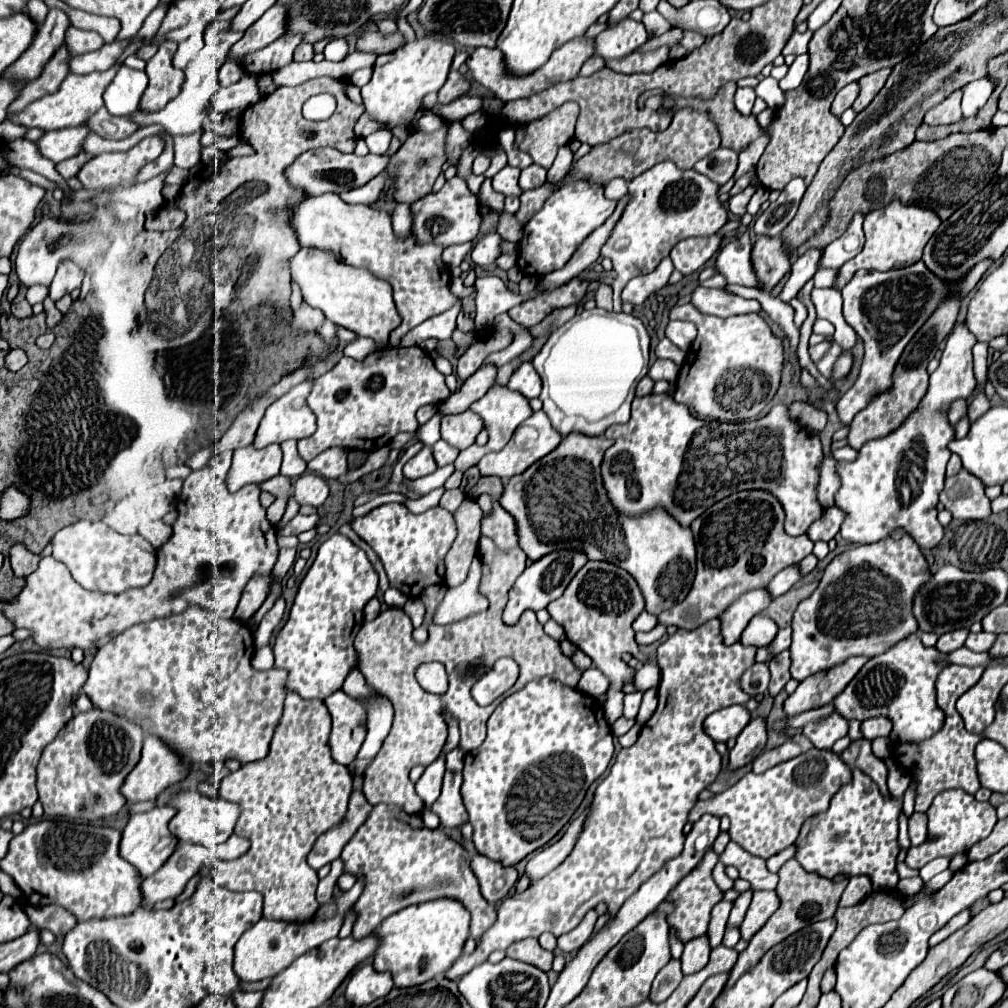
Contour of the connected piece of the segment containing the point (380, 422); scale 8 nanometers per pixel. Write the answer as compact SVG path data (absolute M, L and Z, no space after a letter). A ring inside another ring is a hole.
M419 346L411 348L387 348L375 350L365 360L355 360L343 356L329 372L315 380L315 386L307 398L309 408L317 416L317 430L313 436L299 440L299 454L307 463L323 450L331 446L343 446L347 450L359 449L365 452L374 451L379 443L381 447L391 443L400 432L415 432L419 422L415 412L425 404L441 404L451 396L451 390L445 384L445 376L435 368L431 356Z

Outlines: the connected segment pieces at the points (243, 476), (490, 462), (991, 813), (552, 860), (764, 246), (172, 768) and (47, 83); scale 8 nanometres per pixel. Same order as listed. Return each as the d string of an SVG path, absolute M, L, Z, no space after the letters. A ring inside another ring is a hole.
M269 444L263 450L245 446L235 450L233 468L229 472L229 490L239 490L245 484L261 484L279 474L281 468L281 446Z
M543 410L533 412L531 418L527 418L513 434L511 442L499 450L499 452L489 452L479 460L479 470L483 476L499 476L499 478L511 478L515 474L525 472L533 462L537 462L541 456L545 456L547 452L551 452L553 448L557 448L557 444L561 442L561 434L555 432L555 428L551 426L547 414Z
M945 790L937 796L937 800L927 810L929 816L929 840L925 840L921 846L911 846L905 858L905 864L911 868L923 868L929 860L937 856L951 858L957 852L967 852L973 844L987 838L997 822L995 808L989 802L979 802L965 790Z
M585 810L577 820L573 820L573 824L565 830L565 834L563 834L557 842L545 846L543 850L539 850L539 852L527 862L525 876L529 876L531 884L537 882L537 880L541 880L543 876L547 876L553 868L557 868L557 866L565 860L565 856L573 850L573 844L575 844L579 832L581 832L581 826L583 826L585 816L587 816L587 810Z
M759 236L751 250L751 262L763 292L769 292L791 268L789 254L785 252L781 238Z
M145 736L139 764L129 772L121 786L121 794L129 804L153 800L169 784L185 776L185 764L157 736Z
M59 48L55 52L55 56L49 60L49 64L45 66L43 74L29 82L19 96L9 104L7 108L7 116L17 116L23 108L27 108L31 102L39 100L45 94L53 94L57 92L57 88L61 86L61 82L65 80L65 76L69 74L69 64L65 64L65 48Z

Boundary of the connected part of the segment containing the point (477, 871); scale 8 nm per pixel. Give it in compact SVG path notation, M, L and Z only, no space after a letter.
M479 852L471 858L471 870L479 880L483 898L491 904L505 898L517 882L517 870L513 866L505 868L501 862L493 862Z

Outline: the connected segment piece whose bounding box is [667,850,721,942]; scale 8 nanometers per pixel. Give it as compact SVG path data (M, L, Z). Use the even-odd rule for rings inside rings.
M707 850L707 854L703 856L701 864L699 864L689 876L685 876L685 878L673 888L673 892L669 894L669 898L675 900L675 912L669 914L667 920L669 920L669 926L673 926L673 928L677 930L679 938L681 938L683 942L687 942L687 940L691 940L691 938L697 938L697 936L701 936L701 934L707 932L711 908L721 900L721 890L717 888L717 884L715 884L713 878L711 878L711 870L713 870L713 866L717 864L717 860L719 860L719 856L717 856L713 850Z

